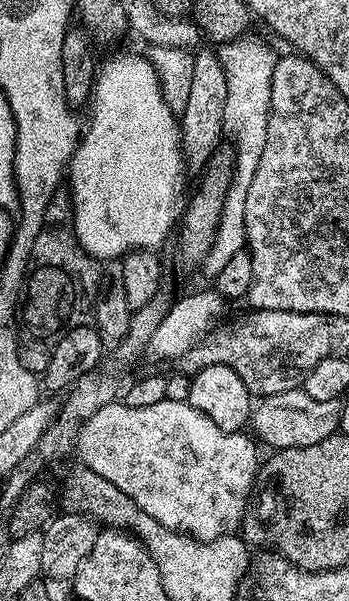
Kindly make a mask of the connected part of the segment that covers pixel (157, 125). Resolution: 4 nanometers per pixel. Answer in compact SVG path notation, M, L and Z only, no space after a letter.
M122 51L106 60L97 68L94 77L92 94L88 100L88 112L90 111L90 124L85 124L81 132L77 147L68 160L68 194L74 213L74 236L79 245L85 249L96 261L118 261L129 251L144 251L158 249L158 246L170 235L170 230L175 230L180 216L184 211L184 195L182 199L182 171L184 172L184 148L182 145L182 128L179 116L169 107L162 96L162 86L158 80L156 69L146 59L145 54L133 55L130 51Z

